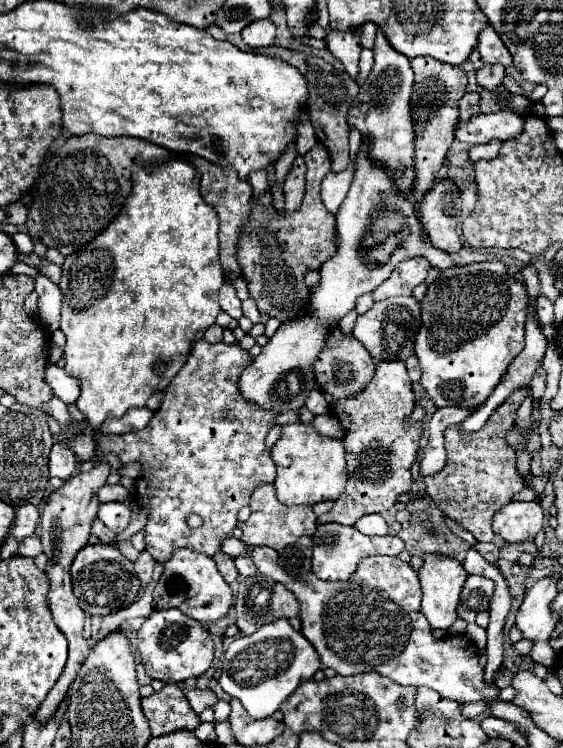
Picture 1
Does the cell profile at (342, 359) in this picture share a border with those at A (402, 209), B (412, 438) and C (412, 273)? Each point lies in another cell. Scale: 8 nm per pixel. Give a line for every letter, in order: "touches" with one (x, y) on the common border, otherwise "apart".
A: touches (319, 353)
B: touches (363, 389)
C: apart

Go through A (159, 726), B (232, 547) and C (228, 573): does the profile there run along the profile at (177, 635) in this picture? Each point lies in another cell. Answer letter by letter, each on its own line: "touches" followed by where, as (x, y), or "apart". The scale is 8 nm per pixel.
A: touches (172, 682)
B: apart
C: apart

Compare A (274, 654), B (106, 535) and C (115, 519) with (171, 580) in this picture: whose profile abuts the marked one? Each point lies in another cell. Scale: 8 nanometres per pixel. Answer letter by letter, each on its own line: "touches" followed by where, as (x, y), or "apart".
A: apart
B: apart
C: apart

